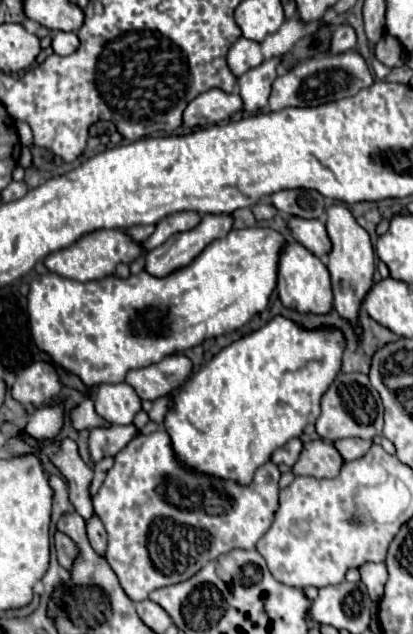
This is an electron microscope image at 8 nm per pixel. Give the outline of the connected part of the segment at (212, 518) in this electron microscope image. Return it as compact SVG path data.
M166 430L132 438L126 448L116 454L114 466L108 470L104 484L92 498L94 512L104 522L108 532L106 560L116 572L124 592L134 602L146 600L152 590L188 580L220 554L226 554L234 548L254 548L262 534L270 528L270 522L278 510L278 480L278 466L272 462L260 466L248 486L186 468L176 458Z

